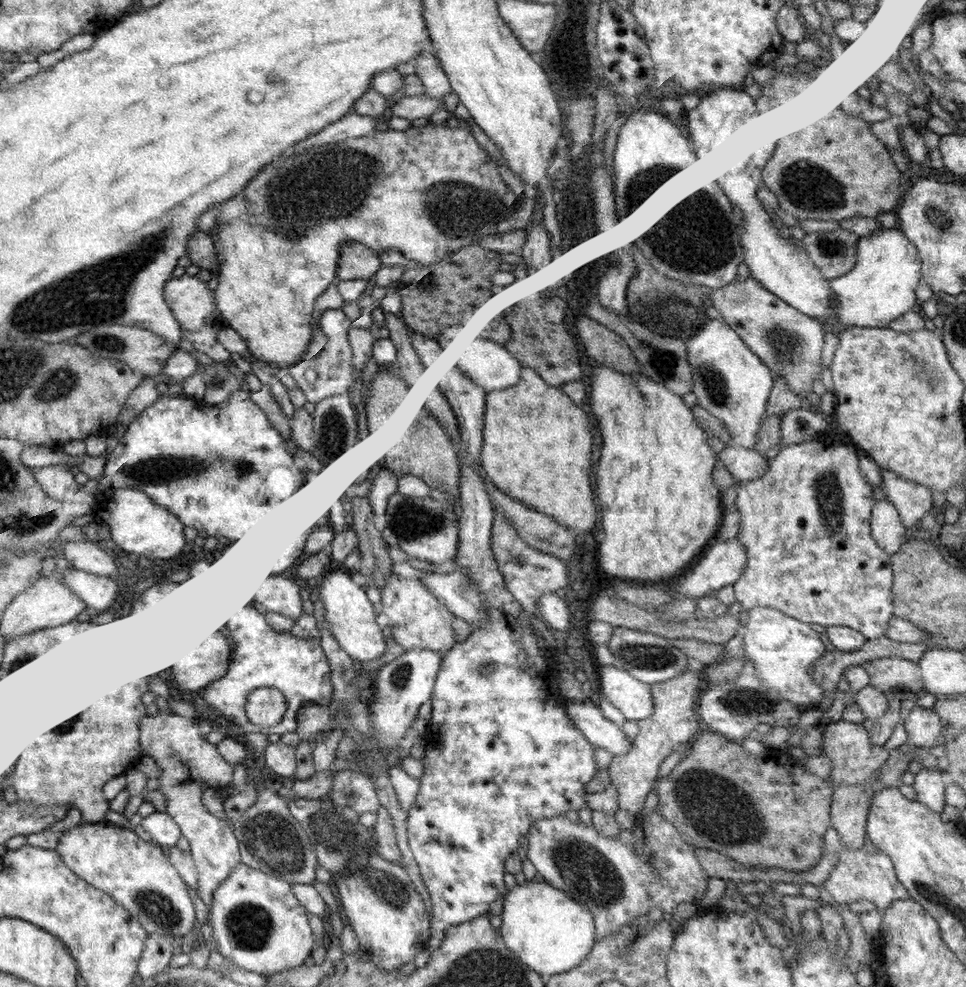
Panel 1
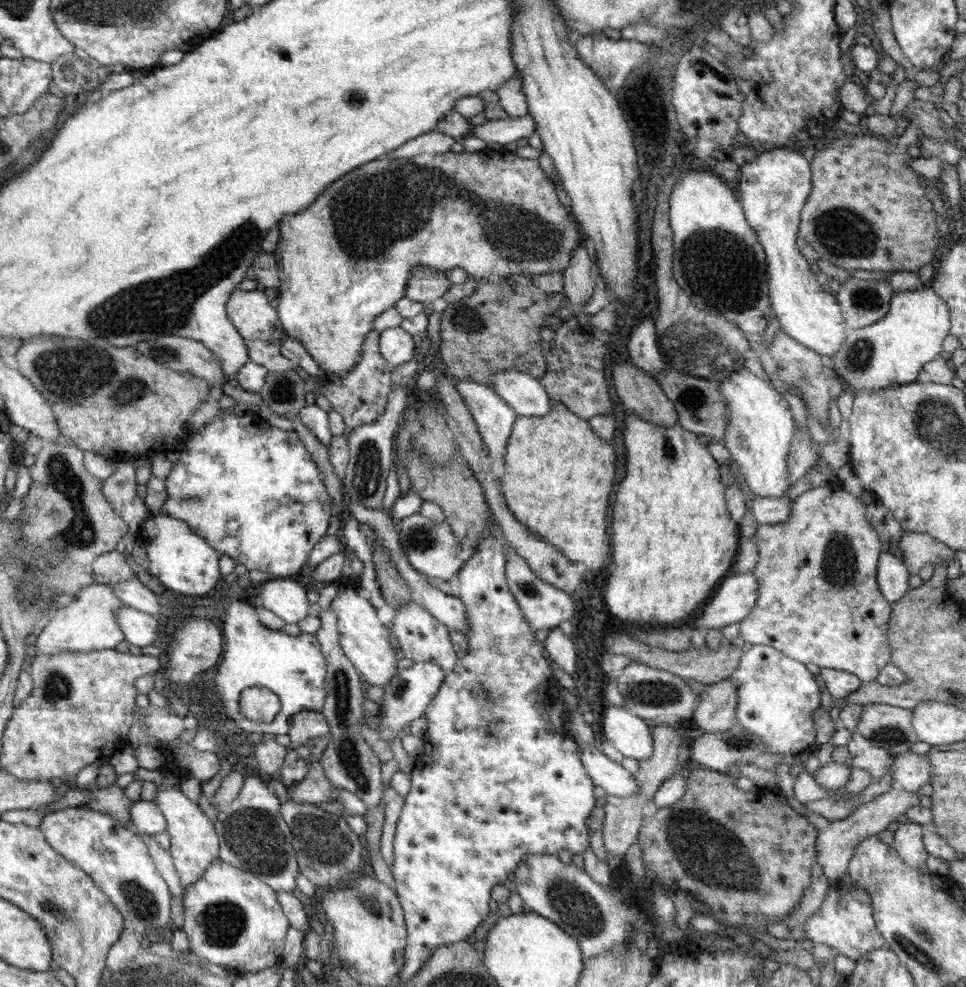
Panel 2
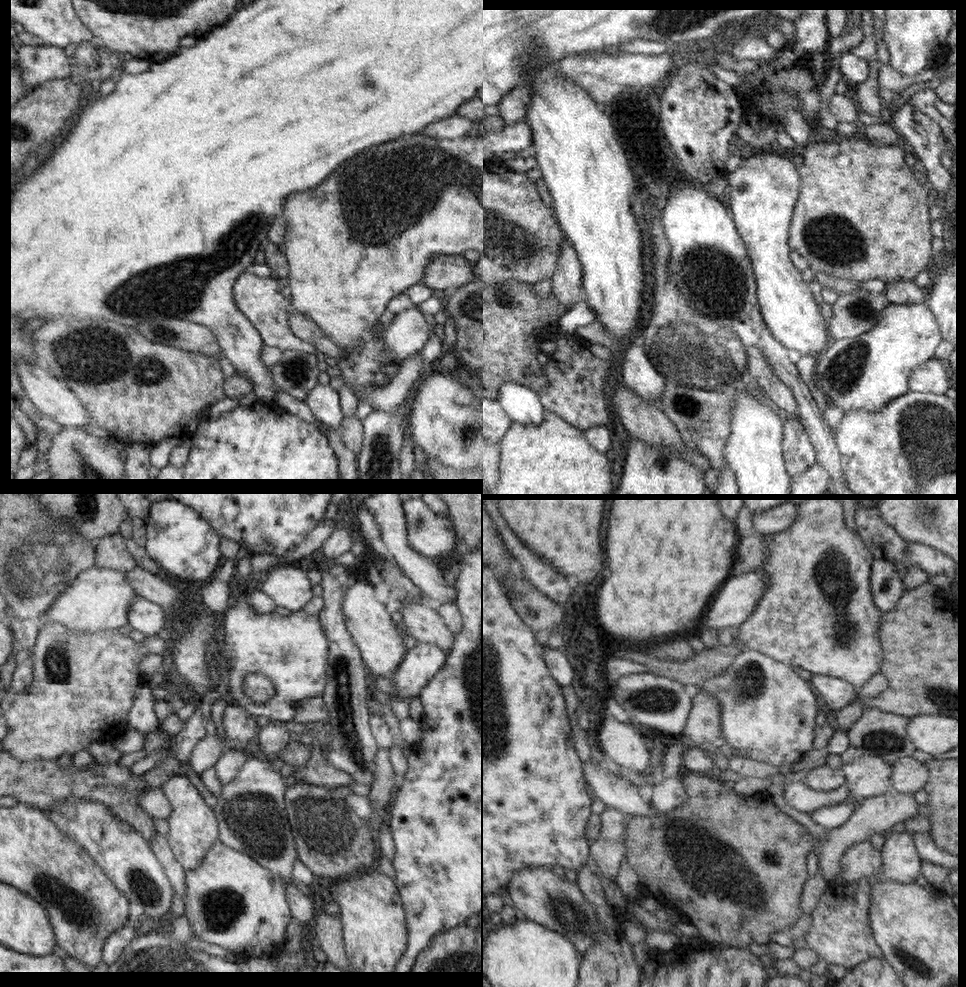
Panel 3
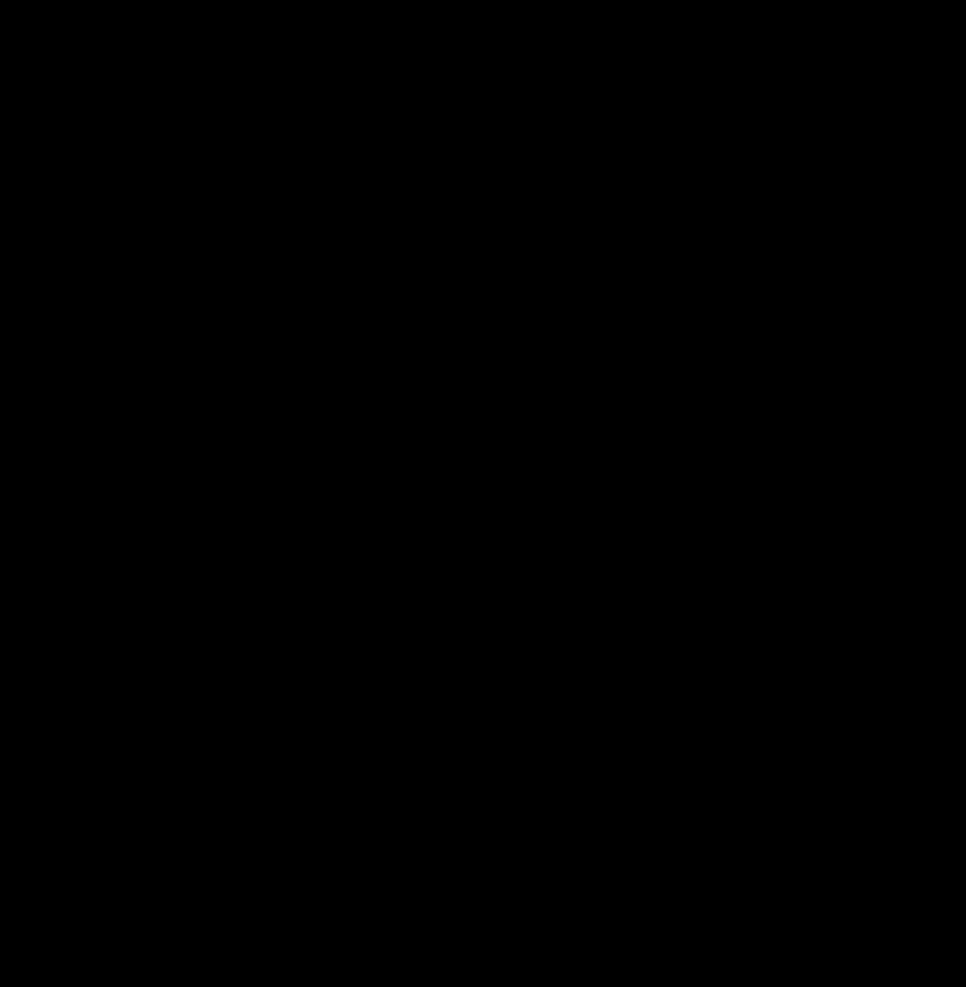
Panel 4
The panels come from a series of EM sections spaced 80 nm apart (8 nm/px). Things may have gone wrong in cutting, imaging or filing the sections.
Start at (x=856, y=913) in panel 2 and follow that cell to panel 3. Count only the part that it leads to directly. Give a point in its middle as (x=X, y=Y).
(x=840, y=931)

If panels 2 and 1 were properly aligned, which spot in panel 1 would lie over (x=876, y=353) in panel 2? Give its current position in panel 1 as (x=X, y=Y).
(x=851, y=302)

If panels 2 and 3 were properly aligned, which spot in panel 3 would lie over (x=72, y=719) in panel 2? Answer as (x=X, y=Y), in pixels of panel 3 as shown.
(x=70, y=703)

